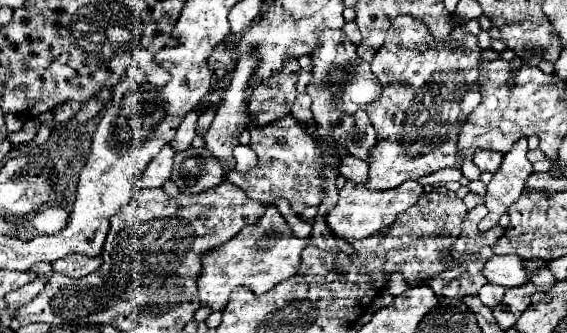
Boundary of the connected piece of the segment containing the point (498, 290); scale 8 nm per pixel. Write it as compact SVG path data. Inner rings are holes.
M485 284L485 286L477 292L479 300L481 300L485 306L489 306L489 308L495 308L497 302L503 298L503 294L505 294L505 288L503 288L503 286L495 286L495 284Z

